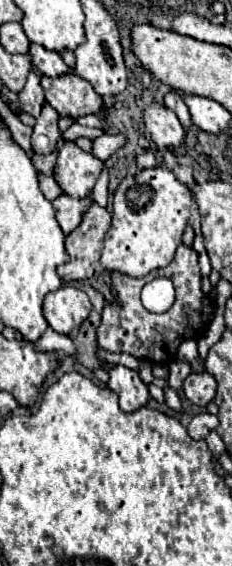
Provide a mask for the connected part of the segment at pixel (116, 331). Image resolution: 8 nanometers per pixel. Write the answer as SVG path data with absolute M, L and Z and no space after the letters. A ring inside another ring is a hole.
M179 245L175 259L167 267L155 269L141 279L133 279L121 273L111 273L111 277L113 277L113 287L117 289L117 301L107 305L107 309L103 309L103 321L97 331L97 341L101 349L111 351L111 353L129 353L137 359L161 363L161 347L163 347L163 365L167 367L169 363L175 361L177 347L181 345L181 341L189 337L201 339L207 333L207 327L215 315L215 307L211 299L201 293L201 275L199 275L199 265L197 265L197 253L193 249ZM157 277L171 279L177 291L173 307L167 313L159 313L159 315L143 309L141 305L143 285Z

